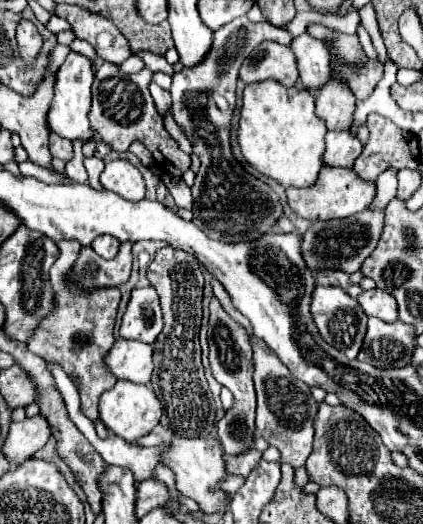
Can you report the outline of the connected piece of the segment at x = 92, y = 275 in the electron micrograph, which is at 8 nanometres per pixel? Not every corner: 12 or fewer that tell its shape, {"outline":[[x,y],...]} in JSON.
{"outline":[[132,243],[120,245],[114,261],[82,247],[66,285],[120,287],[130,279]]}

